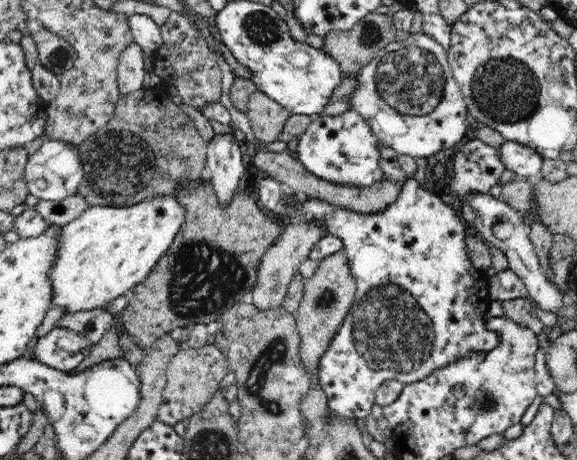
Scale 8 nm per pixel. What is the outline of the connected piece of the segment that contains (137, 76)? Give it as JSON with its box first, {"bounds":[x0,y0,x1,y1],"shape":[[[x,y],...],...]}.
{"bounds":[117,42,144,96],"shape":[[[133,42],[120,54],[117,67],[117,84],[120,96],[126,96],[142,88],[144,74],[144,52]]]}

